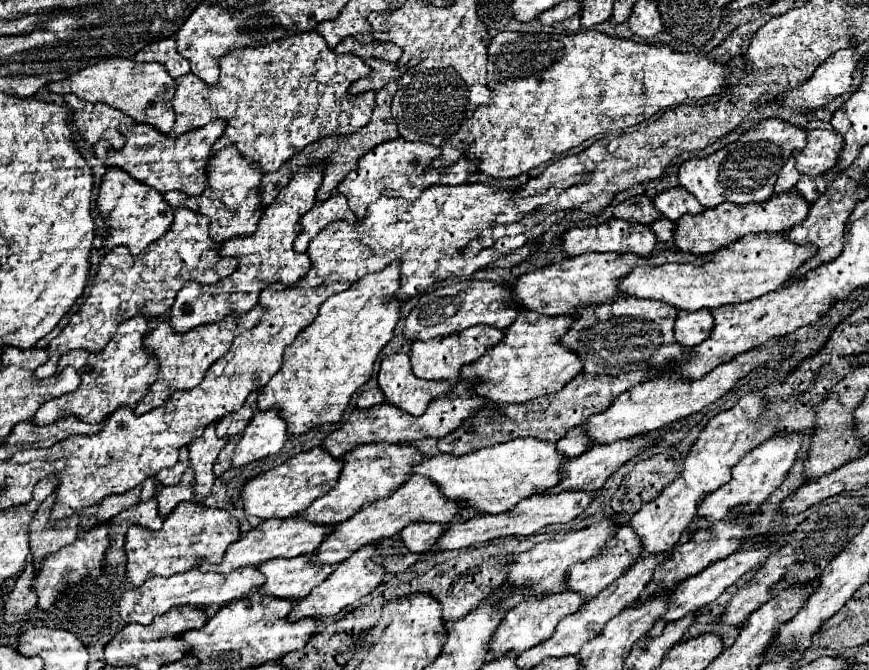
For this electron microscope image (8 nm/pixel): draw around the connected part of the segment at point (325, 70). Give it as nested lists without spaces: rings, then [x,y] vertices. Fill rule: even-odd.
[[[316,31],[306,33],[290,33],[280,41],[274,41],[264,47],[244,47],[232,51],[220,59],[220,79],[214,87],[206,85],[194,73],[182,75],[176,79],[176,121],[170,131],[172,137],[180,137],[186,131],[192,131],[200,125],[206,125],[216,119],[226,121],[226,129],[222,137],[214,143],[212,151],[220,151],[222,147],[234,147],[242,157],[250,163],[256,163],[262,173],[270,173],[280,169],[288,159],[300,153],[310,143],[320,141],[328,135],[350,135],[370,123],[374,111],[374,91],[366,91],[358,97],[348,95],[348,87],[366,77],[370,67],[356,55],[336,55],[326,41]]]

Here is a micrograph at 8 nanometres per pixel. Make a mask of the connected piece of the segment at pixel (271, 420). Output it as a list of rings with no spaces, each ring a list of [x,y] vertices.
[[[278,409],[258,411],[248,427],[242,433],[240,443],[234,449],[232,457],[232,469],[244,467],[252,461],[264,459],[268,455],[274,455],[282,449],[282,445],[288,441],[286,423],[280,419]]]

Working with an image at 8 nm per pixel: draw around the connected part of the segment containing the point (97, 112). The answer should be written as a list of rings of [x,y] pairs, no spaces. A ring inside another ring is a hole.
[[[66,95],[64,101],[72,109],[74,127],[84,141],[94,145],[100,139],[106,139],[114,149],[124,147],[124,135],[118,131],[118,125],[130,123],[132,119],[128,119],[128,115],[110,105],[82,101],[76,95]]]

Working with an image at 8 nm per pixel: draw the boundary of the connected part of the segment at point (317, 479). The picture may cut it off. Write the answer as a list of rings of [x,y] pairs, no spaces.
[[[324,447],[304,451],[292,457],[288,463],[274,467],[256,479],[250,479],[242,489],[244,511],[260,519],[296,517],[308,505],[312,505],[312,501],[316,501],[318,497],[326,495],[330,489],[336,487],[336,481],[342,471],[342,463],[344,463],[342,459],[334,459]]]

